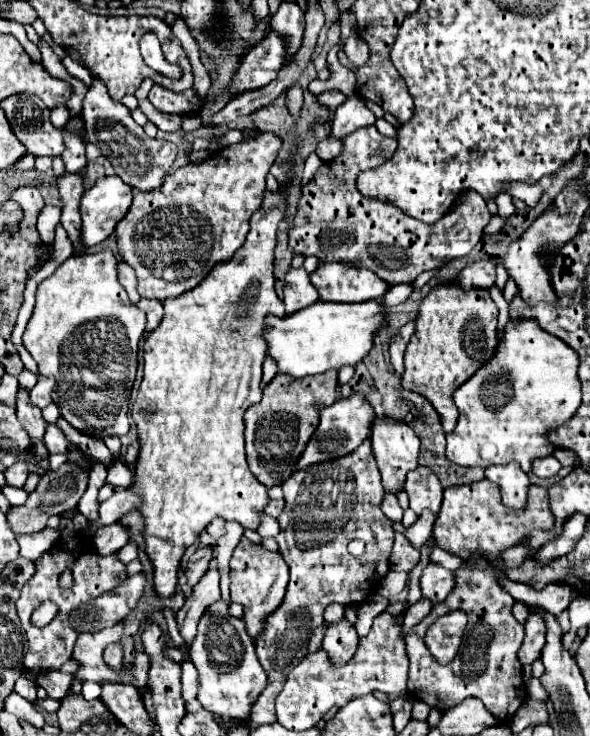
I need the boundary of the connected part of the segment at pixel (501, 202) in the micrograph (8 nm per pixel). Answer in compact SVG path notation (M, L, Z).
M503 193L503 195L499 195L497 199L497 213L505 219L505 217L509 217L511 213L515 213L515 207L513 207L513 203L511 203L511 195L507 195L507 193Z

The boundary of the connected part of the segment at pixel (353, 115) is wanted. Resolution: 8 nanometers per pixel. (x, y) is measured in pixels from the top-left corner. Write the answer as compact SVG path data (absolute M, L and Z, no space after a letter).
M351 95L337 109L333 123L331 123L329 137L343 139L343 135L349 135L349 133L357 131L359 127L367 127L373 123L375 123L375 115L365 107L365 103L359 99L359 95Z

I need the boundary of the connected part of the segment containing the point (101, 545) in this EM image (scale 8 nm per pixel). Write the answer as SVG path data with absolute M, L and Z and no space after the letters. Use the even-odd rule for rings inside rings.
M121 523L105 525L97 529L97 533L93 535L93 543L101 555L107 555L107 553L119 551L127 543L129 537L131 537L131 529L127 525L121 525Z

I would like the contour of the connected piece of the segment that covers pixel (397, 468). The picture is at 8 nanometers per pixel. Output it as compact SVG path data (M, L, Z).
M377 417L373 421L371 441L383 487L385 491L397 493L405 483L405 475L419 467L419 439L407 423L393 423L393 419Z

